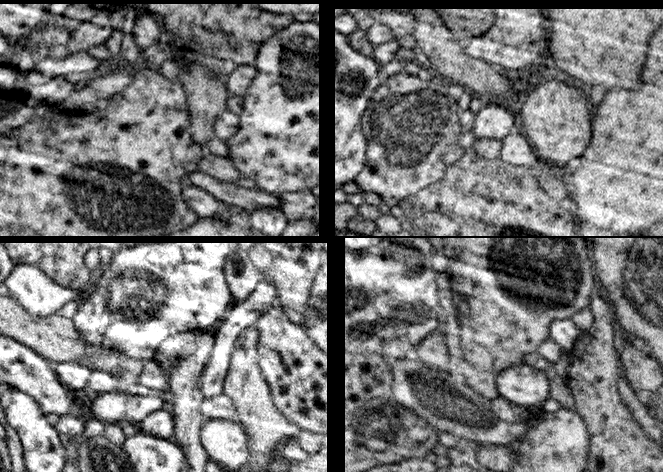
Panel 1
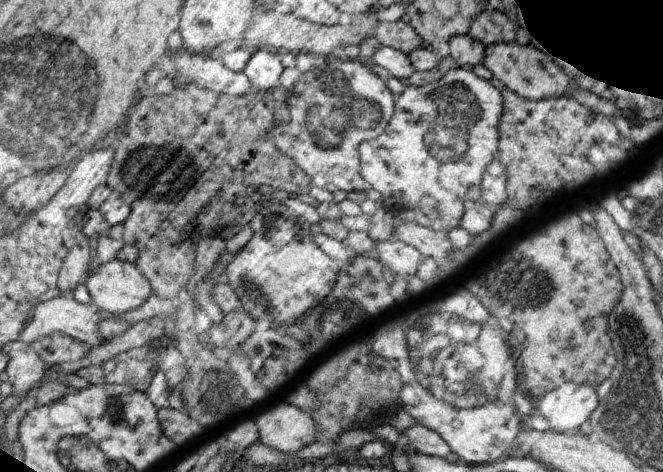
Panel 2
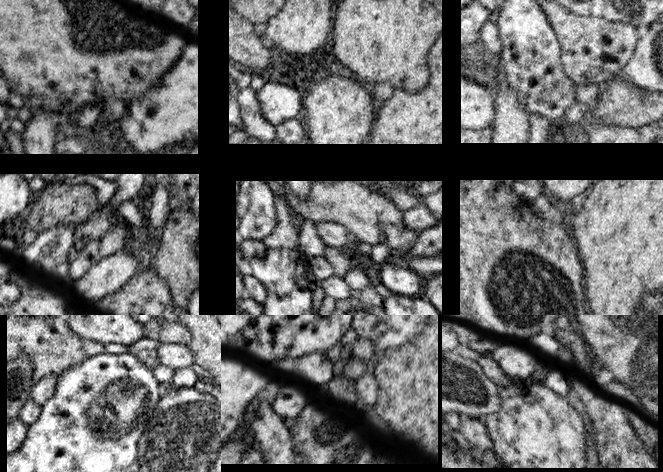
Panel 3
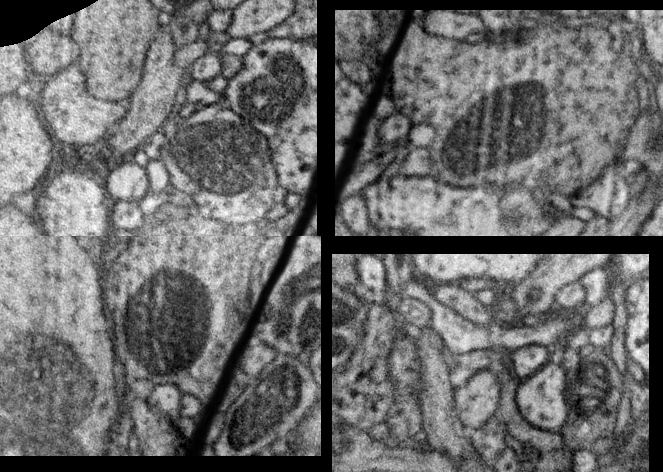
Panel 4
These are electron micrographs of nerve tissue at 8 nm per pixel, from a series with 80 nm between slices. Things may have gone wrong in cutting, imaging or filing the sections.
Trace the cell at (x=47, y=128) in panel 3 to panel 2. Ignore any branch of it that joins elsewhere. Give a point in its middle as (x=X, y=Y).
(x=570, y=408)

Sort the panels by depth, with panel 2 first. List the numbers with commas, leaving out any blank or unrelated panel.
2, 1, 4, 3

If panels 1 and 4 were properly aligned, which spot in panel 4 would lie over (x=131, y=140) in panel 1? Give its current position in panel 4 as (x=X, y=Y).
(x=461, y=81)

